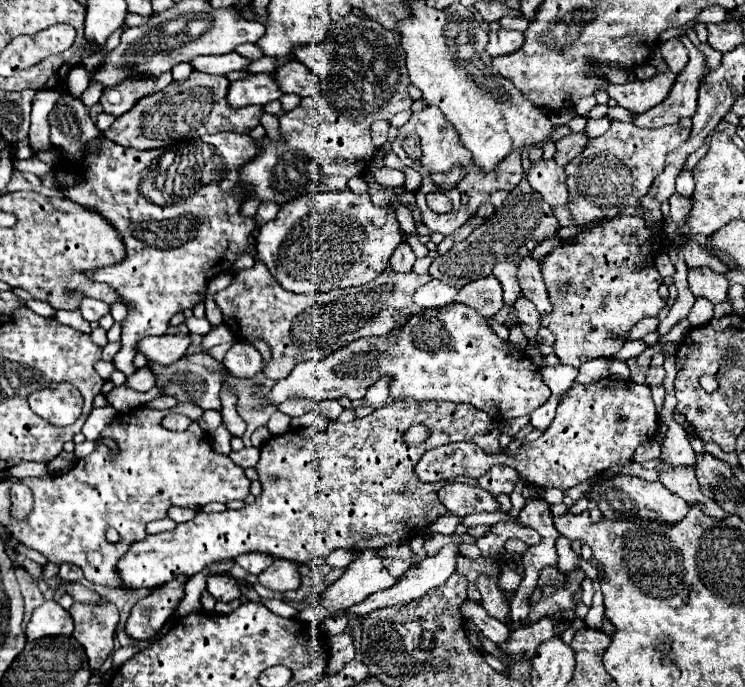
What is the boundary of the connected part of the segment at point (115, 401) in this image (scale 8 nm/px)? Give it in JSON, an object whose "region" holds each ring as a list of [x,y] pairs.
{"region":[[[126,384],[116,386],[108,394],[104,394],[104,398],[108,400],[108,404],[114,406],[118,412],[128,412],[128,410],[138,408],[140,404],[144,404],[144,402],[148,402],[152,398],[158,398],[158,396],[160,396],[158,388],[154,388],[154,390],[146,392],[146,394],[138,394],[136,390],[130,390]]]}

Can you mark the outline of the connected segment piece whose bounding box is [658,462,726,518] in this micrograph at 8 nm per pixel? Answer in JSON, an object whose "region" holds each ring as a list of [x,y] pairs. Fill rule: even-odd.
{"region":[[[660,462],[658,470],[660,470],[660,482],[662,482],[670,492],[674,492],[674,494],[680,496],[682,500],[686,500],[690,506],[702,504],[704,512],[706,512],[708,516],[712,516],[712,518],[724,518],[724,516],[726,516],[710,498],[706,498],[706,496],[700,492],[700,486],[698,486],[698,480],[696,480],[696,474],[694,474],[694,468],[692,468],[692,466],[668,468],[664,462]]]}

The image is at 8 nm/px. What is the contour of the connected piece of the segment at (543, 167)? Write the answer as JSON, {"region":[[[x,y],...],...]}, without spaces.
{"region":[[[538,160],[532,164],[528,172],[528,184],[542,194],[542,198],[550,206],[566,206],[568,202],[568,188],[566,188],[566,174],[564,168],[558,166],[554,160]]]}

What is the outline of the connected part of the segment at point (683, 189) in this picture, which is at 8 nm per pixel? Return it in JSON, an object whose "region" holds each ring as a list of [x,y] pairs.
{"region":[[[682,170],[680,176],[676,178],[676,192],[680,196],[690,198],[694,192],[694,178],[692,178],[692,170]]]}

